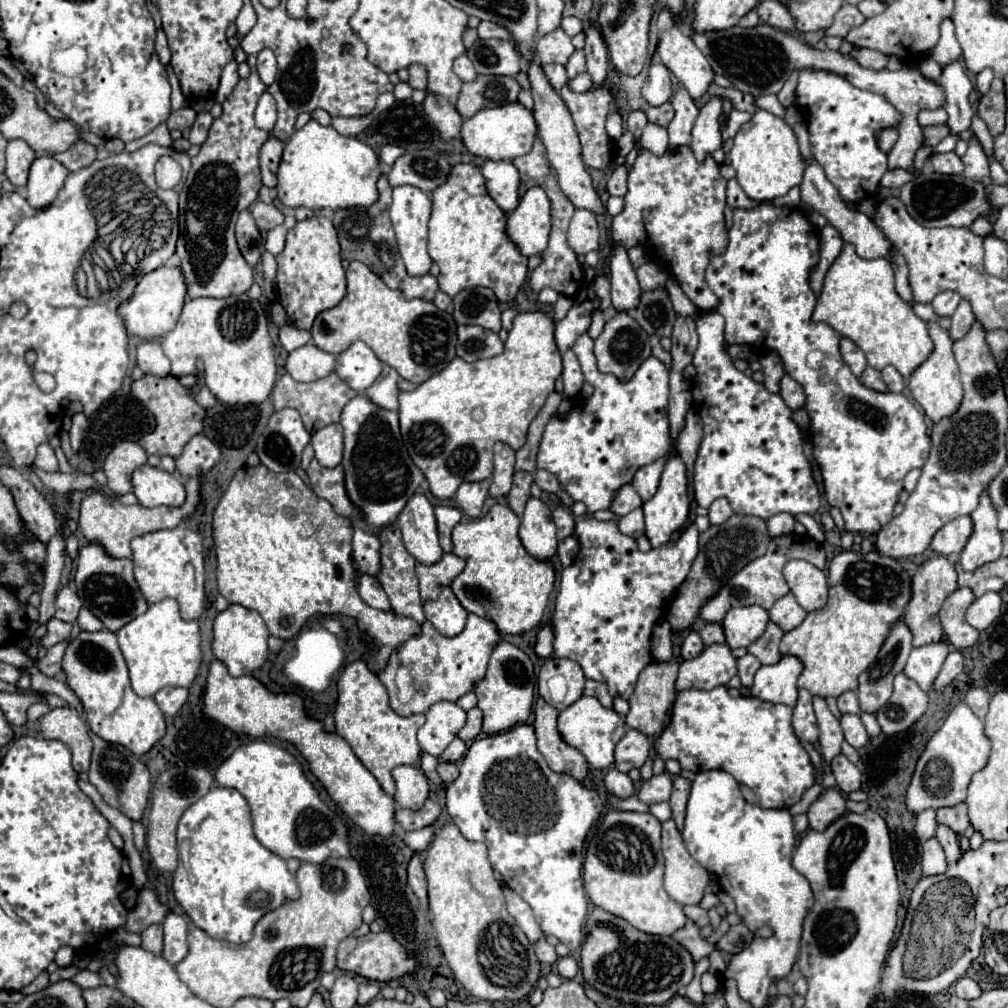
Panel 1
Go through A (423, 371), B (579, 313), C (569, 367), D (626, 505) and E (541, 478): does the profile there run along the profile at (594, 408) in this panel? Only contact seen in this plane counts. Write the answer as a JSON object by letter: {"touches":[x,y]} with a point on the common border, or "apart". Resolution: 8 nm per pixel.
{"A":"apart","B":{"touches":[578,338]},"C":{"touches":[579,364]},"D":{"touches":[616,492]},"E":{"touches":[552,473]}}

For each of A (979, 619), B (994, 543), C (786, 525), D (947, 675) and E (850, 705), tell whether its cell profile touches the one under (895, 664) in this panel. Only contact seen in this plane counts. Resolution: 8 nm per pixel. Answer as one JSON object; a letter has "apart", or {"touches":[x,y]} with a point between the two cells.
{"A":"apart","B":"apart","C":"apart","D":"apart","E":{"touches":[858,701]}}

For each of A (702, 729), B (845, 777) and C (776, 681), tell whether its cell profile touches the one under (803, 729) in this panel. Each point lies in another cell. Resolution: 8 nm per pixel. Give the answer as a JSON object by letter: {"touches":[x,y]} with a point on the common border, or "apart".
{"A":{"touches":[792,725]},"B":"apart","C":{"touches":[796,698]}}

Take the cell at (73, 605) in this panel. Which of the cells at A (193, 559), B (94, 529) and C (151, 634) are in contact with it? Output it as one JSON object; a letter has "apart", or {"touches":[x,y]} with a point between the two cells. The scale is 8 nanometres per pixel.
{"A":"apart","B":"apart","C":"apart"}

